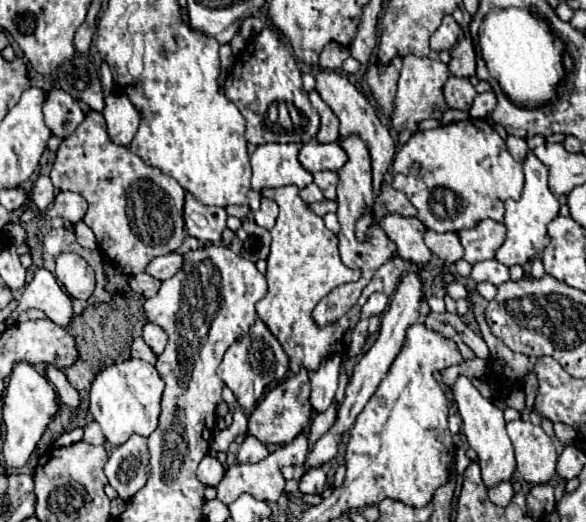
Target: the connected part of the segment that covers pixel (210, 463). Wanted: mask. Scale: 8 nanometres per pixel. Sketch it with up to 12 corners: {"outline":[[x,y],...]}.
{"outline":[[206,455],[196,475],[204,485],[216,487],[224,467],[216,457]]}

